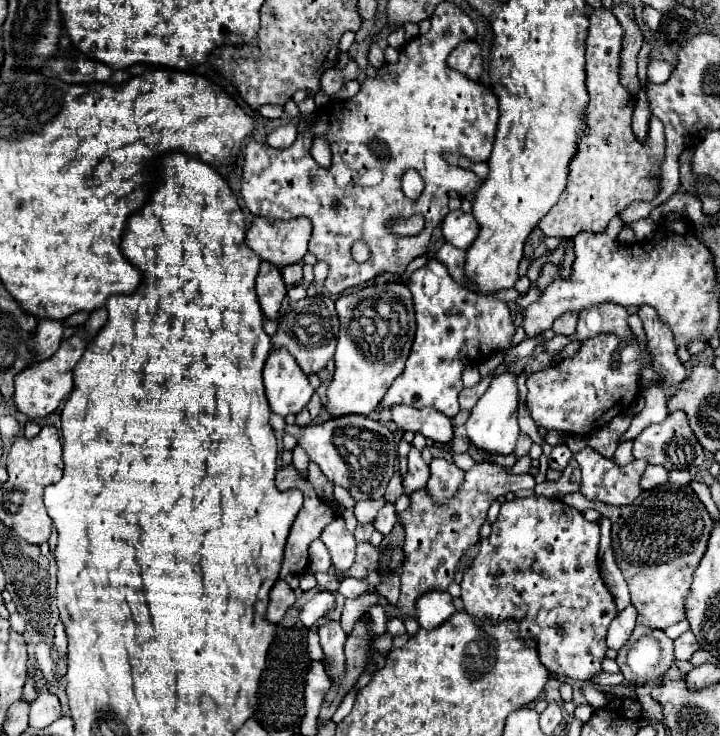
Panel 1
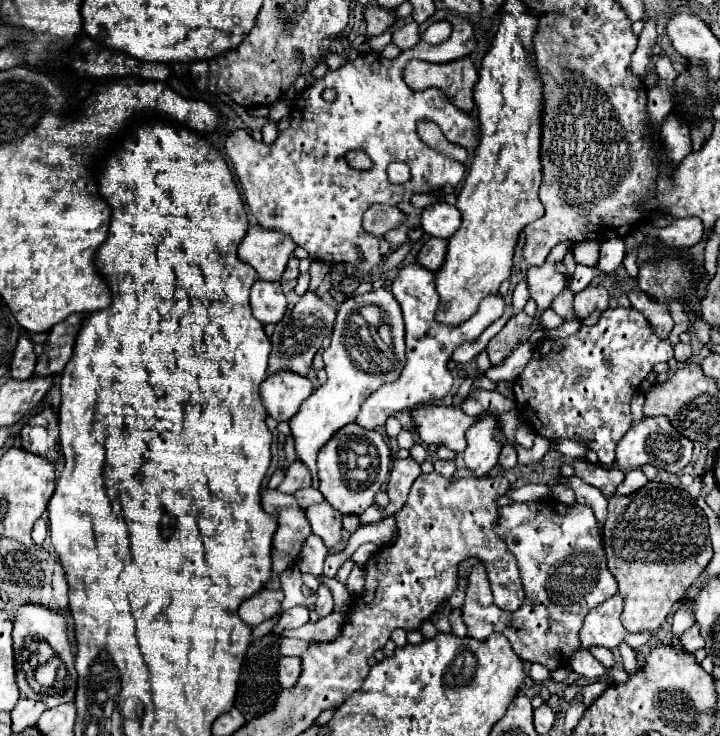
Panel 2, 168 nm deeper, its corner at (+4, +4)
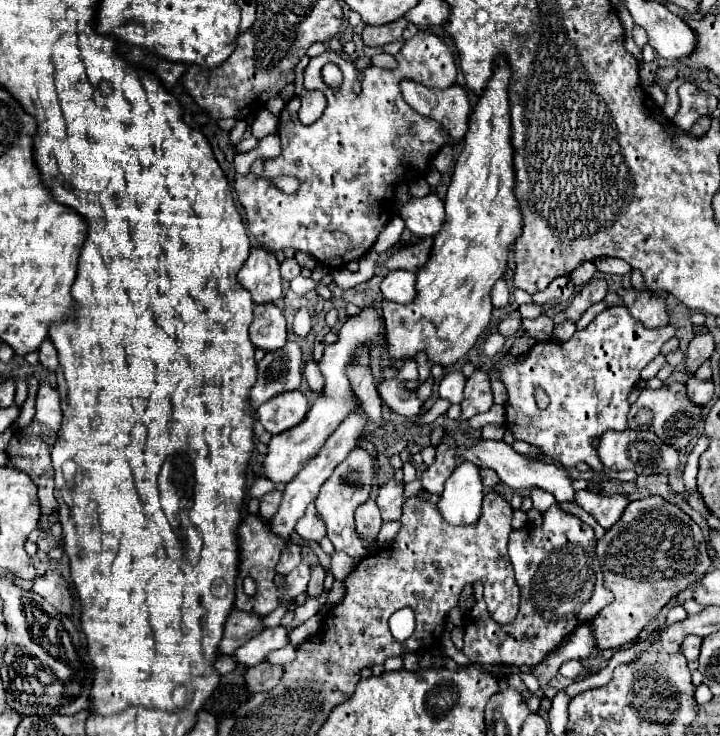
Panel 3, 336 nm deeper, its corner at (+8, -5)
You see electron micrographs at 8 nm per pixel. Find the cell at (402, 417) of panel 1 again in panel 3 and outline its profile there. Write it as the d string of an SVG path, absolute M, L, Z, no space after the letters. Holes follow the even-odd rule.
M468 435L466 437L466 447L462 447L462 455L464 459L468 459L470 463L476 463L478 467L488 467L494 469L500 477L502 483L506 483L512 489L530 489L530 487L540 487L548 493L554 495L556 503L574 503L574 487L572 487L572 477L566 469L554 465L554 463L546 463L544 459L528 459L520 453L516 453L508 443L504 441L488 441L488 439L472 439Z

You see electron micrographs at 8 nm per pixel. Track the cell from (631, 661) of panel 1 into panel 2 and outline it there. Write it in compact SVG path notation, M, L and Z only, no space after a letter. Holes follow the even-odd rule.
M683 606L673 615L671 633L673 637L679 638L688 628L694 624L692 608Z

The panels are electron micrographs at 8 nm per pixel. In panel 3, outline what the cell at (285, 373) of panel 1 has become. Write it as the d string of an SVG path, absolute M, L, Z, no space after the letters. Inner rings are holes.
M288 391L284 395L276 395L276 399L270 399L268 403L262 403L256 411L256 417L264 429L274 435L298 425L306 413L306 397L300 391Z

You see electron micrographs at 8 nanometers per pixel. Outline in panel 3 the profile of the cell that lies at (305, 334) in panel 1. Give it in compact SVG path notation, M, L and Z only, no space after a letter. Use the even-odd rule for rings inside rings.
M288 341L282 349L266 353L258 363L258 379L248 393L248 403L256 411L272 397L294 391L302 381L302 353L296 341Z

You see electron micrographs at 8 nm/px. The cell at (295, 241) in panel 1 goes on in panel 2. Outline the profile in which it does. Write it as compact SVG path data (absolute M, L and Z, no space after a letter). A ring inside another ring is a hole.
M260 224L250 226L238 246L238 256L248 262L262 280L280 280L296 242L280 230L264 230Z

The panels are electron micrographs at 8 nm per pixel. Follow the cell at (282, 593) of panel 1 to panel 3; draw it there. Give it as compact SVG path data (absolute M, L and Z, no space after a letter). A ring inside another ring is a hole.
M232 609L224 623L224 635L218 647L220 649L218 655L232 655L242 643L256 637L260 631L262 631L262 619L258 615Z

